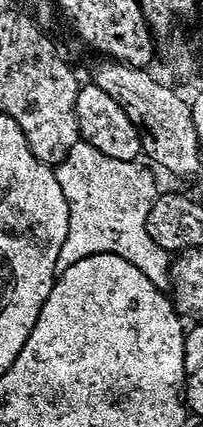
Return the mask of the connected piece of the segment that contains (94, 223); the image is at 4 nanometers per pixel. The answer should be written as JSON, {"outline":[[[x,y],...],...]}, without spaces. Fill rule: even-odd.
{"outline":[[[80,139],[73,143],[62,163],[54,166],[54,171],[69,203],[69,231],[65,235],[65,243],[61,243],[56,270],[73,267],[77,259],[85,259],[89,255],[112,253],[129,259],[137,271],[151,273],[151,269],[155,269],[157,245],[147,230],[149,207],[157,196],[155,177],[150,173],[152,170],[139,159],[113,159],[113,155],[105,155]]]}

